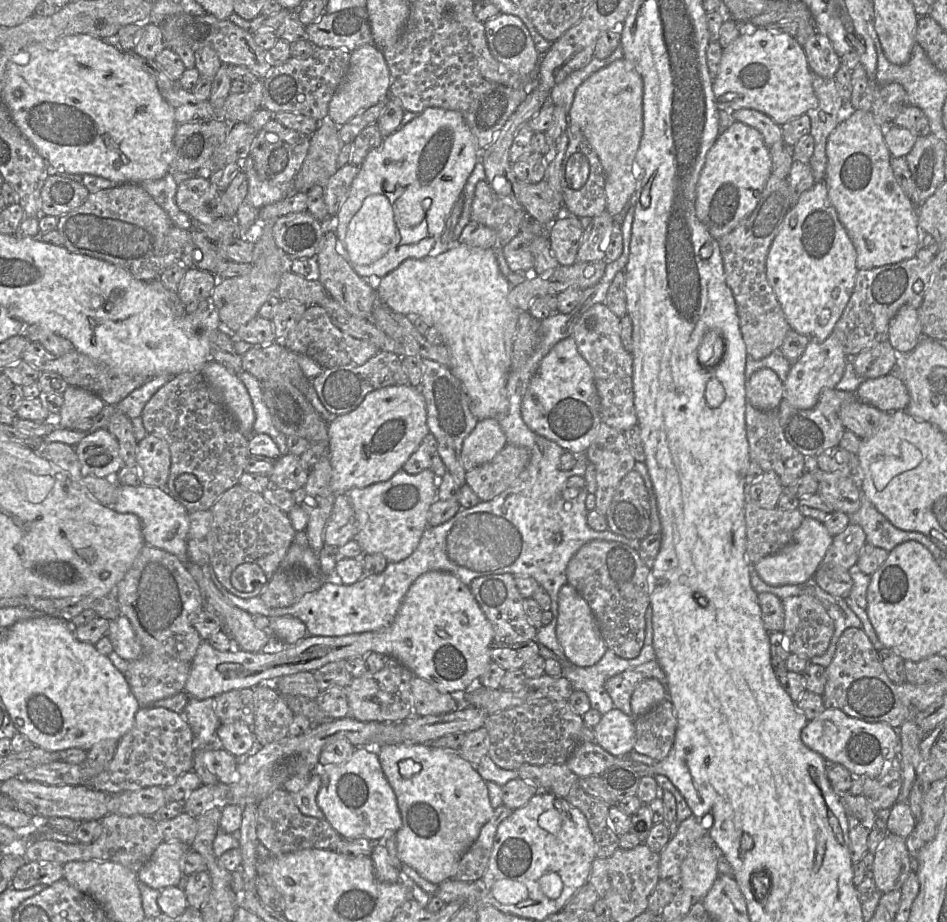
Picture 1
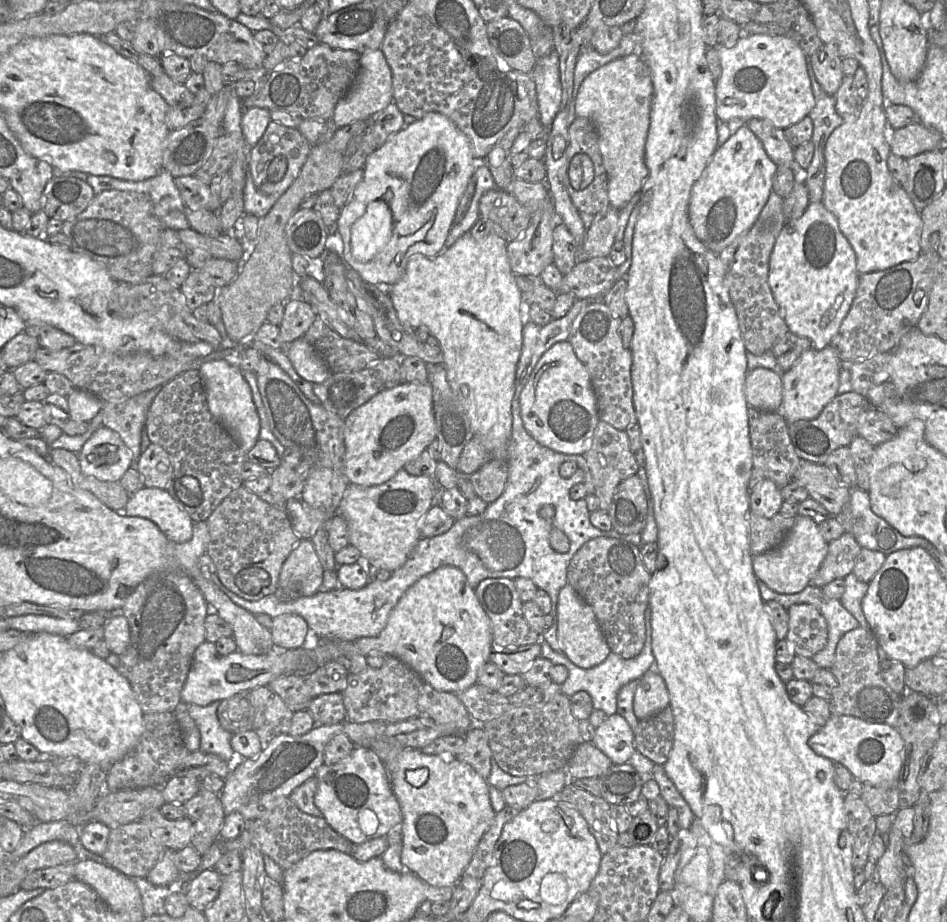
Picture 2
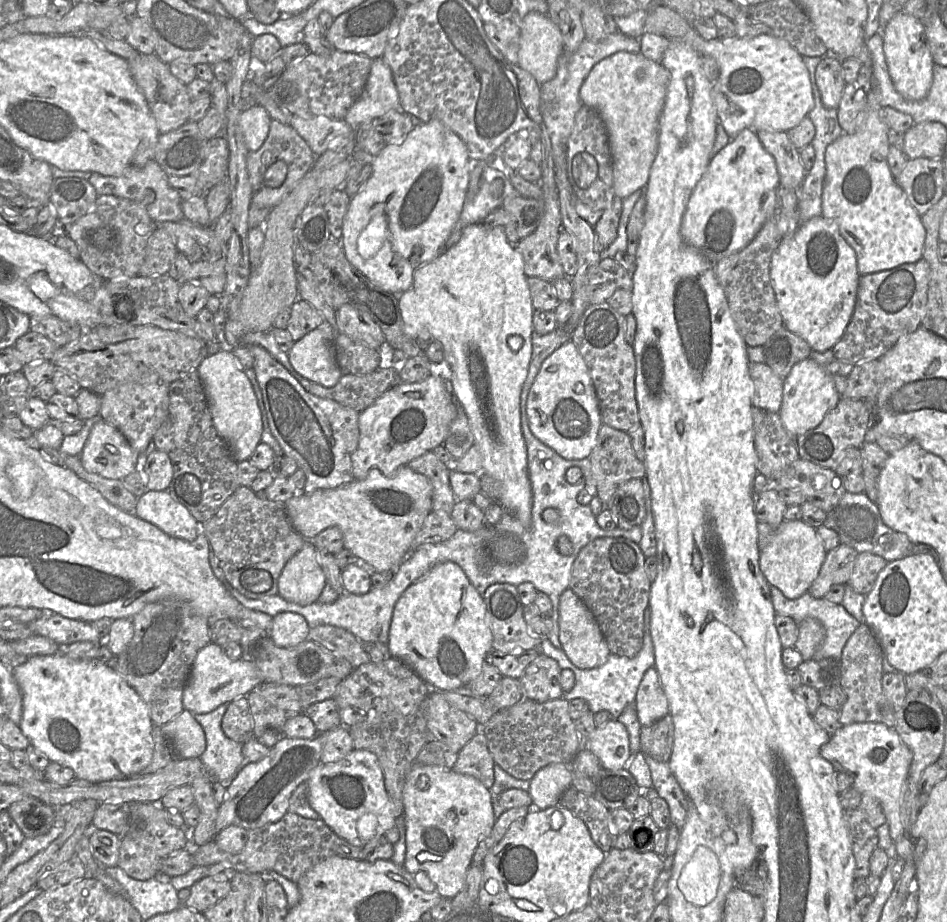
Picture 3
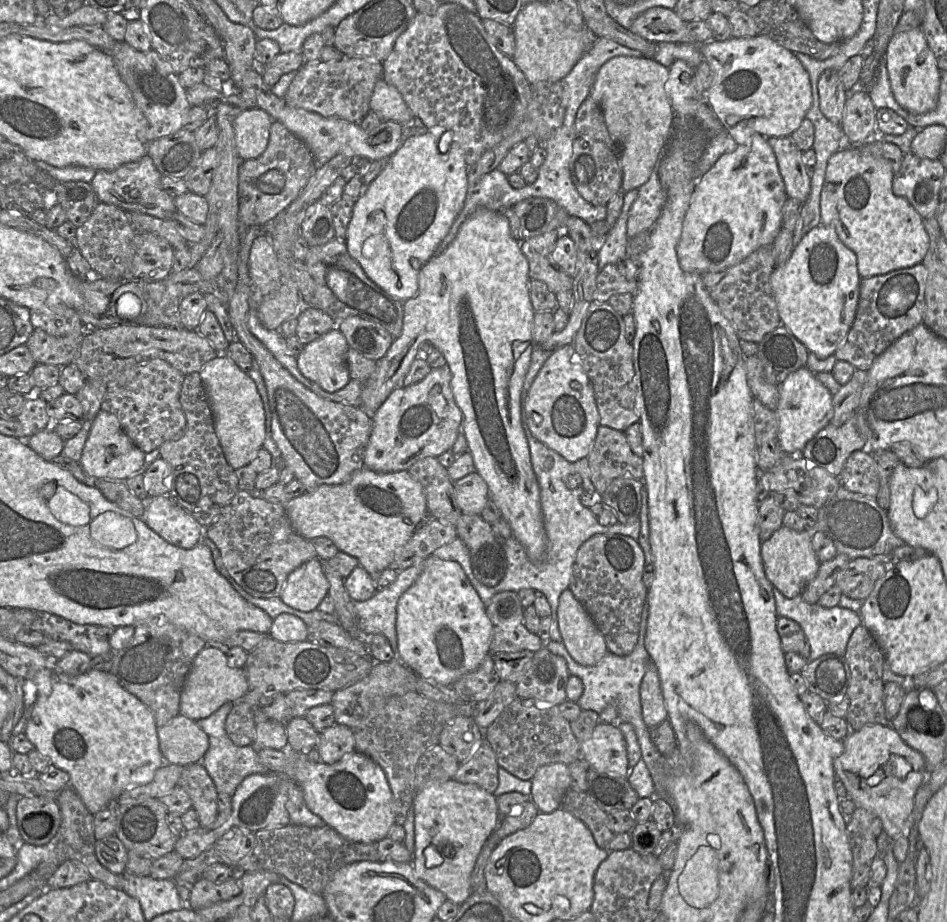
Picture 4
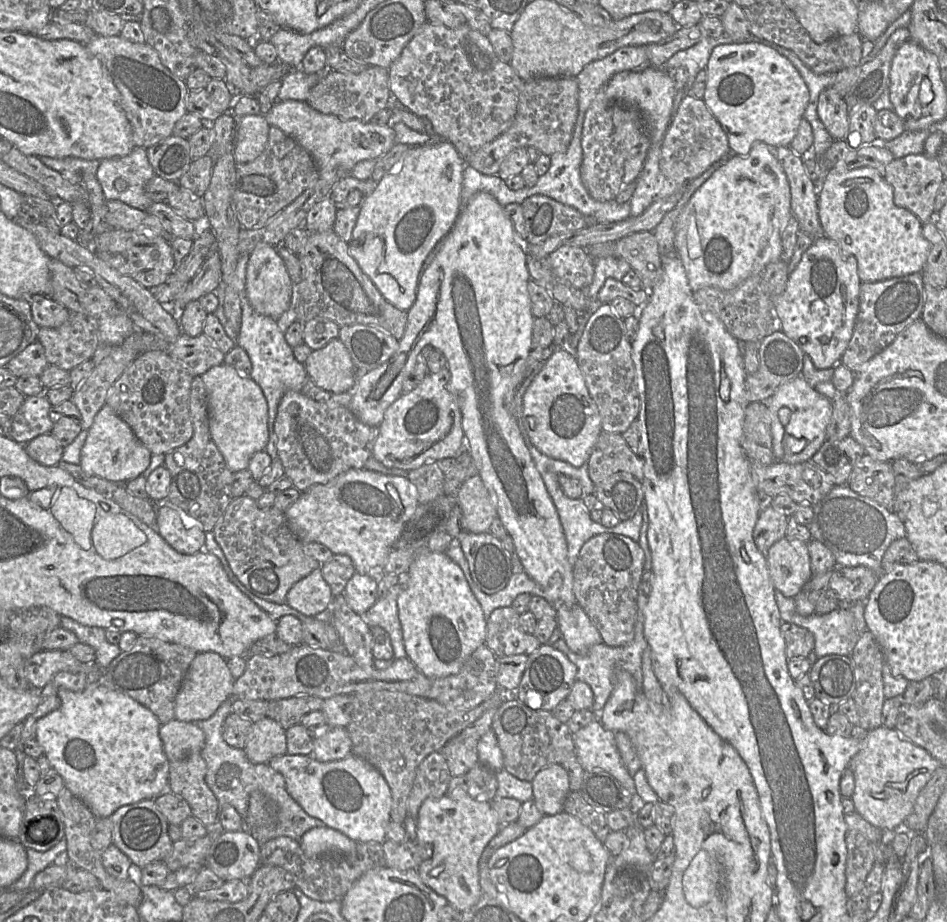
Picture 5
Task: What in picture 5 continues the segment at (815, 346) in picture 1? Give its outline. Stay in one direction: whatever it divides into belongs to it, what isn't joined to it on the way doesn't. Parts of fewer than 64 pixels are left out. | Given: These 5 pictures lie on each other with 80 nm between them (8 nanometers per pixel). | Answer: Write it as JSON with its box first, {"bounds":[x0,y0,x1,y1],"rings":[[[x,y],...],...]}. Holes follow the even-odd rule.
{"bounds":[766,376,832,464],"rings":[[[799,376],[780,385],[766,401],[771,416],[773,453],[777,462],[798,464],[809,461],[827,440],[827,427],[832,417],[832,401],[816,391],[803,377]],[[788,407],[789,422],[783,424],[779,410]]]}

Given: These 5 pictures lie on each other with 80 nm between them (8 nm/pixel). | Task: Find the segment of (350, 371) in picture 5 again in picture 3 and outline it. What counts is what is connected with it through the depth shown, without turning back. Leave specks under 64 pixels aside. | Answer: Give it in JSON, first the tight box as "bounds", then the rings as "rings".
{"bounds":[288,322,343,387],"rings":[[[323,322],[294,342],[288,352],[291,365],[301,376],[324,387],[333,387],[343,375],[333,349],[335,330]]]}

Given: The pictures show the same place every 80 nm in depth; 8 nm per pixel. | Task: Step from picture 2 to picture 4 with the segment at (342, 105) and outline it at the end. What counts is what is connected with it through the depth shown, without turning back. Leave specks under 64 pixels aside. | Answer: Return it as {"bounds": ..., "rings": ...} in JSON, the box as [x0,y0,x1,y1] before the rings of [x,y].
{"bounds":[370,78,413,125],"rings":[[[381,78],[375,84],[370,99],[370,111],[382,121],[392,120],[401,125],[413,119],[413,113],[405,103],[400,92]]]}

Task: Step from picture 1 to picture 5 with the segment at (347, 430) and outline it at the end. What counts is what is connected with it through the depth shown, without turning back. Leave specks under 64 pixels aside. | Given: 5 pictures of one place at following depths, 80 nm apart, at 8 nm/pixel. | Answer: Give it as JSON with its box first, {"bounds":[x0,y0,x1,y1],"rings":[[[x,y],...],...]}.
{"bounds":[372,367,464,471],"rings":[[[447,367],[437,373],[427,373],[422,382],[408,393],[402,393],[385,411],[373,445],[372,457],[387,468],[410,471],[428,462],[455,458],[462,450],[464,432],[458,399],[448,390],[451,378]]]}

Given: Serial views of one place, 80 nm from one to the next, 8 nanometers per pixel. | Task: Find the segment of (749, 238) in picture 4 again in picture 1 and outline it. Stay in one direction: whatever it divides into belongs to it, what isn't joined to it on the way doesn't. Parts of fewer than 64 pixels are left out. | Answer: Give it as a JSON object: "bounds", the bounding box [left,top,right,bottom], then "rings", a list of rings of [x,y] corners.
{"bounds":[695,122,771,239],"rings":[[[734,122],[719,134],[707,153],[695,198],[696,216],[714,239],[731,232],[754,211],[771,174],[769,148],[759,131]]]}

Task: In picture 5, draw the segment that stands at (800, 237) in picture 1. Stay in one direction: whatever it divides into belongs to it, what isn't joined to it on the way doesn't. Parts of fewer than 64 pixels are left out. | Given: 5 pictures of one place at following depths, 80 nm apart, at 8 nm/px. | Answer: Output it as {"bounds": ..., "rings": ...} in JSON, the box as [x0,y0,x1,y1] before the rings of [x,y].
{"bounds":[774,236,861,369],"rings":[[[823,236],[803,253],[797,267],[789,274],[785,291],[774,297],[781,330],[810,356],[817,369],[835,368],[841,362],[859,312],[861,283],[856,257]]]}

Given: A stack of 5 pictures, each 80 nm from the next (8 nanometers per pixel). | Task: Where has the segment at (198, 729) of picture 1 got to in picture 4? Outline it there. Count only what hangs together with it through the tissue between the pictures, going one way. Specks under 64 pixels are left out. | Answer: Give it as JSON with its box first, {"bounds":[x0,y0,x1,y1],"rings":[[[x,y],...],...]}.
{"bounds":[195,701,270,797],"rings":[[[236,701],[226,702],[209,717],[195,721],[209,737],[209,748],[201,762],[213,780],[217,792],[225,793],[231,797],[247,776],[252,774],[265,774],[270,771],[269,768],[260,761],[252,745],[237,746],[228,737],[225,731],[225,722],[234,702]]]}

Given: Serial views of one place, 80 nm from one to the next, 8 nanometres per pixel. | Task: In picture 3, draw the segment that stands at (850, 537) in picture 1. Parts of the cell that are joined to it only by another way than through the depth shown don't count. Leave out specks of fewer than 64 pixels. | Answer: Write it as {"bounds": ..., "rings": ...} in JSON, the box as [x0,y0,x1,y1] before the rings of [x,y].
{"bounds":[807,543,857,598],"rings":[[[843,543],[827,552],[819,573],[807,592],[814,598],[823,598],[831,586],[845,585],[850,578],[857,555],[855,549]]]}

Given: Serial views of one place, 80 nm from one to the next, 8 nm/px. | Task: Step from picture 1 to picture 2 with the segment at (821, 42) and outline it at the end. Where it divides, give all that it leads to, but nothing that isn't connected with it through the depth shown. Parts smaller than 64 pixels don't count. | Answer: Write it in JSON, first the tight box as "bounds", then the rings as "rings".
{"bounds":[808,44,844,96],"rings":[[[822,44],[808,60],[811,63],[815,77],[821,89],[828,95],[834,96],[844,76],[842,58],[833,44]]]}

